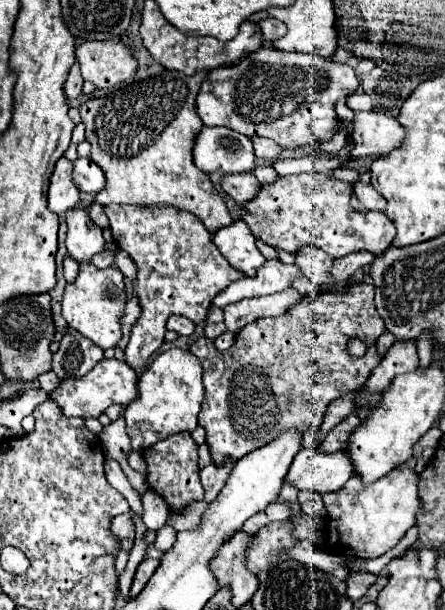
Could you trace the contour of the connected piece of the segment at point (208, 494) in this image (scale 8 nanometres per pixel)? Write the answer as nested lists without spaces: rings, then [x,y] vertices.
[[[225,462],[221,468],[219,466],[205,466],[201,472],[199,472],[199,478],[201,478],[201,484],[203,484],[203,490],[205,490],[205,502],[213,502],[217,498],[217,494],[221,492],[225,480],[229,478],[229,472],[233,468],[233,462]]]

